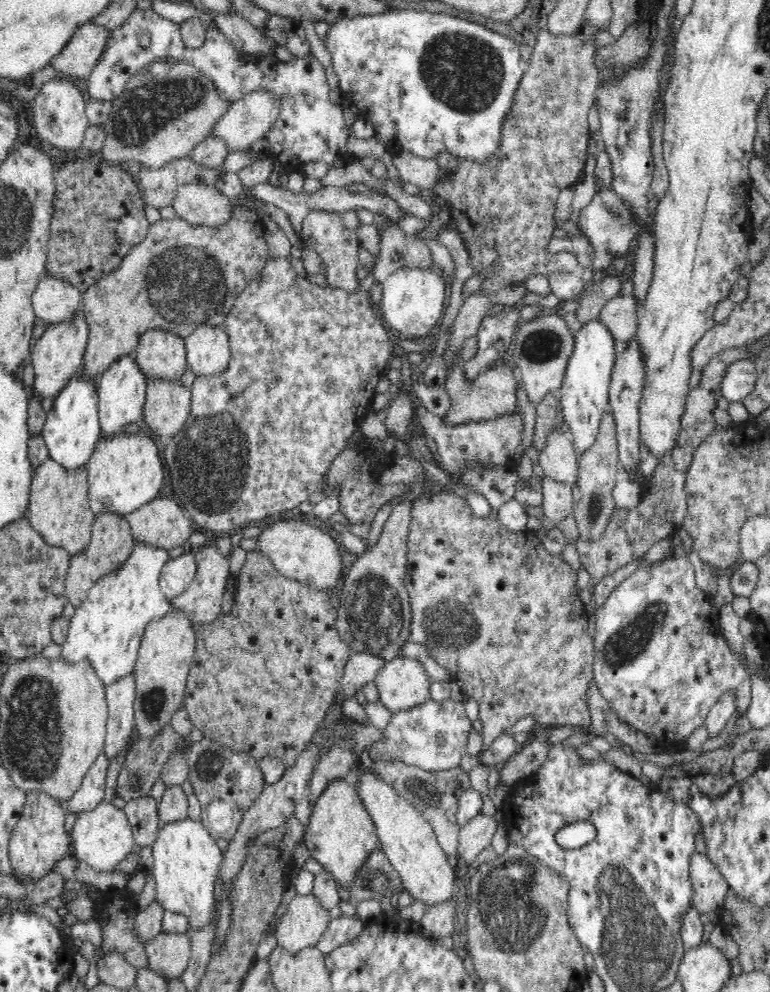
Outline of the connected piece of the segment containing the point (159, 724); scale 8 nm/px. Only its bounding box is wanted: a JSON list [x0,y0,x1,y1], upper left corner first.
[133,605,195,740]

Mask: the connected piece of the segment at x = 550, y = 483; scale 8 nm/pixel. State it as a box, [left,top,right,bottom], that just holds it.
[540,477,575,525]

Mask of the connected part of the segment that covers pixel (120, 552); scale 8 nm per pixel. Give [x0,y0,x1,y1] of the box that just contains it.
[65,511,134,607]

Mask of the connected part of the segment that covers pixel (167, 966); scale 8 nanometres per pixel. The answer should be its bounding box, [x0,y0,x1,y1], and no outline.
[145,932,191,976]

